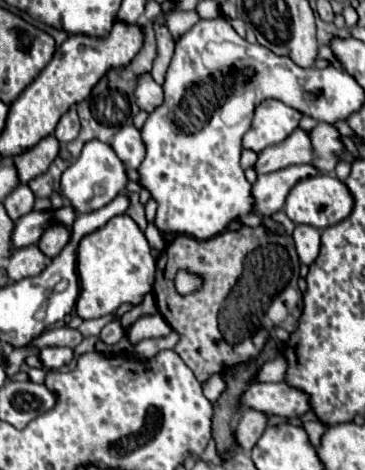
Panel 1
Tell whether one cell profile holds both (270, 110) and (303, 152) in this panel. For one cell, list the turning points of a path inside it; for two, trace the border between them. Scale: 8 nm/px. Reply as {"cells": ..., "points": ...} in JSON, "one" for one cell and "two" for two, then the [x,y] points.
{"cells":"two","points":[[258,154],[267,147],[280,145],[286,138],[289,138],[289,135],[295,129],[299,128]]}

